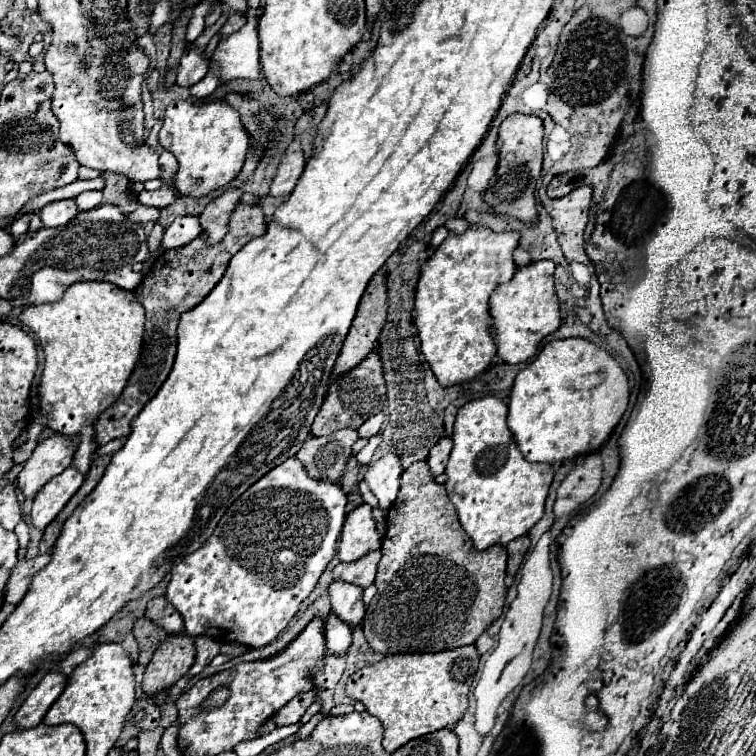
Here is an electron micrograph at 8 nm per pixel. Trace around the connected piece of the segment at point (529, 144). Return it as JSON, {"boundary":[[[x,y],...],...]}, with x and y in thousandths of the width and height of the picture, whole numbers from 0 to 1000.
{"boundary":[[[683,149],[667,157],[667,163],[661,165],[661,181],[659,181],[661,216],[653,237],[648,239],[648,247],[640,255],[640,266],[651,274],[656,284],[685,287],[696,295],[709,292],[706,250],[717,224],[717,179],[720,179],[717,157],[709,152]]]}

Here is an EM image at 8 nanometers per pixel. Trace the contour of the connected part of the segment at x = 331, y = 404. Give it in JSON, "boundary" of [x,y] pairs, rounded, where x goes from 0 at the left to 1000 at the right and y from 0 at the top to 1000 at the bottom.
{"boundary":[[[492,464],[479,480],[474,480],[474,485],[458,491],[458,496],[450,496],[437,507],[431,530],[421,546],[421,554],[413,562],[413,575],[426,578],[455,565],[474,567],[487,552],[503,546],[508,533],[511,533],[511,509],[505,496],[505,478],[503,470]]]}

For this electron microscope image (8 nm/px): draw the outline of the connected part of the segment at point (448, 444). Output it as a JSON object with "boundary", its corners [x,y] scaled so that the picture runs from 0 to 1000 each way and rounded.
{"boundary":[[[585,578],[585,581],[569,594],[566,615],[569,615],[569,623],[571,623],[574,631],[579,631],[579,628],[587,626],[587,618],[590,618],[590,612],[593,612],[595,597],[598,597],[598,581],[595,581],[595,578]]]}

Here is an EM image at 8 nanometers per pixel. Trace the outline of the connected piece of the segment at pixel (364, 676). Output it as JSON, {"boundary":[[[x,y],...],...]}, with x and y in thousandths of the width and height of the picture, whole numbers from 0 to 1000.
{"boundary":[[[627,853],[577,864],[513,866],[471,888],[458,903],[458,919],[479,927],[487,943],[505,954],[511,964],[508,991],[521,996],[542,978],[587,964],[611,948],[619,935],[619,911],[632,885],[632,869]]]}

